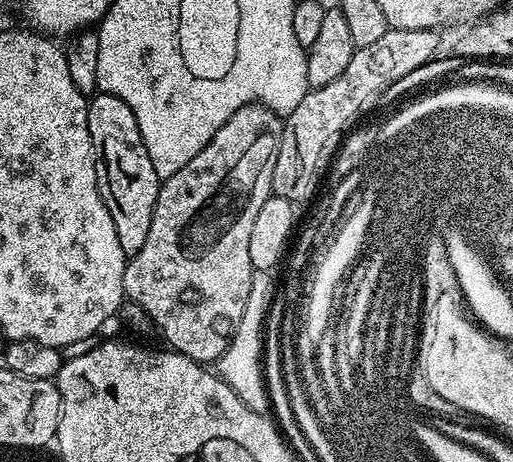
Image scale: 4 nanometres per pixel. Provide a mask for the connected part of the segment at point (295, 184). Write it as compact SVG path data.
M389 29L379 38L364 47L356 47L353 61L349 61L345 73L329 85L312 87L301 105L286 116L283 134L279 136L277 165L273 165L271 190L285 197L293 205L300 205L315 195L319 182L338 154L349 129L354 128L362 115L367 115L383 99L387 90L401 77L408 76L413 70L430 64L439 51L440 32L429 29Z

